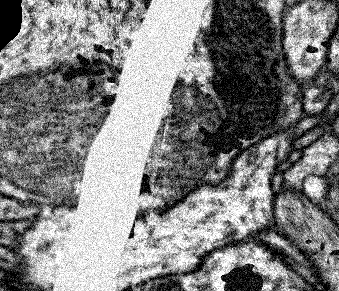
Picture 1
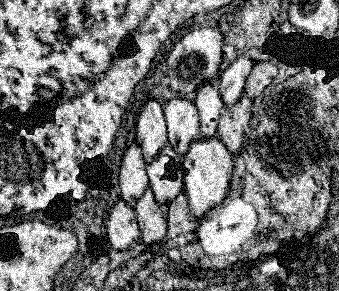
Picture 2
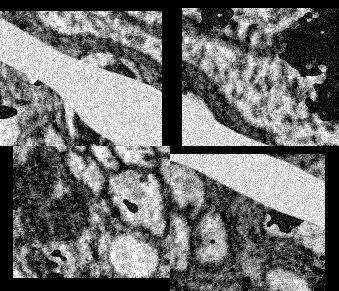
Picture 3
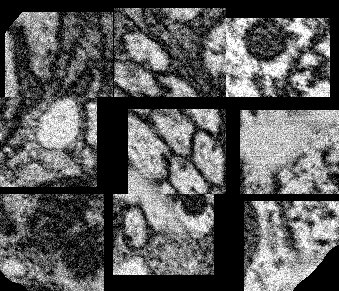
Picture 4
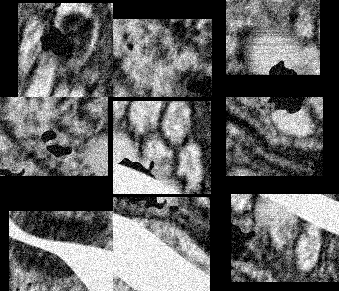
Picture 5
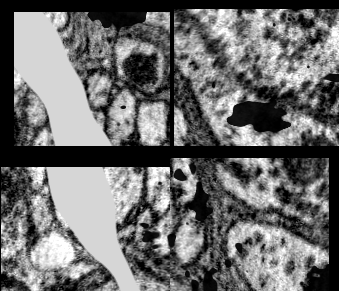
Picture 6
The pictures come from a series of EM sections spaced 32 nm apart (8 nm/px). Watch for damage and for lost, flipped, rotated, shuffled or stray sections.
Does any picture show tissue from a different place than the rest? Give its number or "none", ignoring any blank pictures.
1

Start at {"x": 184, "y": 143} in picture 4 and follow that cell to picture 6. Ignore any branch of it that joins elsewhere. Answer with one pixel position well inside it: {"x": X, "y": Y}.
{"x": 162, "y": 176}

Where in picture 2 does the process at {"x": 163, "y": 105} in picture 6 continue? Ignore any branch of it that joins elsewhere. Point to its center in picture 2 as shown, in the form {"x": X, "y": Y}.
{"x": 182, "y": 120}

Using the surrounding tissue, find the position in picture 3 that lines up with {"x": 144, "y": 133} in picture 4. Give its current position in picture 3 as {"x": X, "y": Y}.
{"x": 157, "y": 206}

